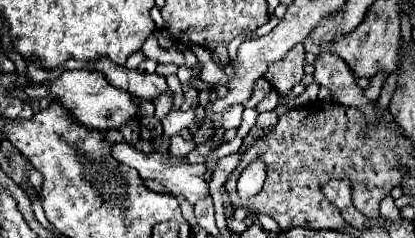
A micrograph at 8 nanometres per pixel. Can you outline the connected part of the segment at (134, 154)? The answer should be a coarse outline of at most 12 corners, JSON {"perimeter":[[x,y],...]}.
{"perimeter":[[115,143],[113,159],[195,205],[209,191],[205,165]]}

